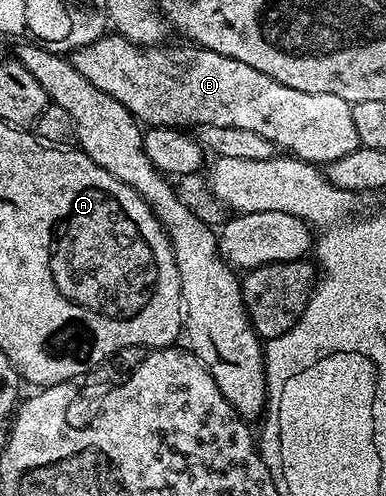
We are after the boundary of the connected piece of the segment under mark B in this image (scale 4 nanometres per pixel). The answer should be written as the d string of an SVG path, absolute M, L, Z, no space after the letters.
M108 33L97 42L70 52L69 58L81 77L97 85L101 93L109 93L109 97L125 105L127 112L143 125L178 129L225 125L249 129L252 133L261 133L261 137L269 137L276 148L283 150L284 147L287 150L284 152L304 159L309 165L332 163L337 161L337 157L345 157L361 146L357 125L353 123L351 104L341 97L333 97L333 93L301 93L301 89L289 89L289 85L281 85L281 81L273 81L273 77L233 57L204 51L195 45L187 45L184 51L175 51L172 55L165 48L163 45L140 46L129 42L124 35Z

